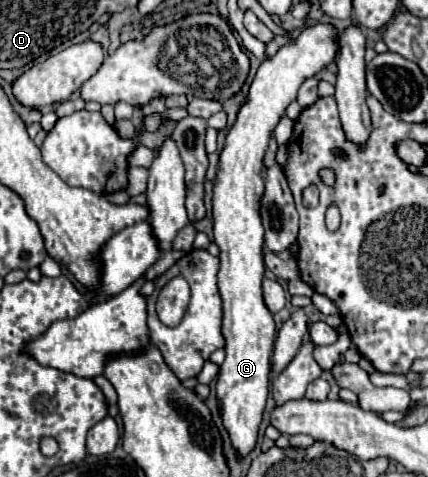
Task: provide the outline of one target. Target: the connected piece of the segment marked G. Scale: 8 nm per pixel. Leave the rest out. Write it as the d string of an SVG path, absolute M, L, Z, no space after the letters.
M312 24L306 26L288 46L282 46L272 58L266 58L248 90L246 102L240 106L236 124L226 134L226 144L220 152L218 172L214 180L214 194L212 194L212 218L214 218L214 242L220 248L220 272L218 272L218 290L222 296L222 334L226 338L226 358L220 366L218 382L216 382L216 400L222 412L222 424L230 434L232 448L238 458L248 456L258 440L258 428L262 422L262 412L268 398L270 386L270 356L276 338L276 326L270 310L262 298L262 278L264 278L264 228L260 220L260 198L264 194L264 180L262 180L262 166L264 154L268 150L268 142L272 130L286 114L286 108L292 100L296 100L296 92L304 80L316 76L322 68L326 68L338 56L338 30L332 24Z

